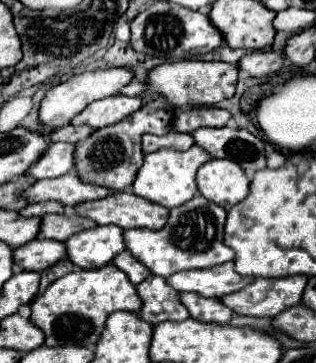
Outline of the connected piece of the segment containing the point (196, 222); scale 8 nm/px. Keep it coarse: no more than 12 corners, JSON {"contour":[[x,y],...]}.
{"contour":[[203,195],[173,207],[165,227],[123,231],[151,273],[233,261],[225,209]]}

